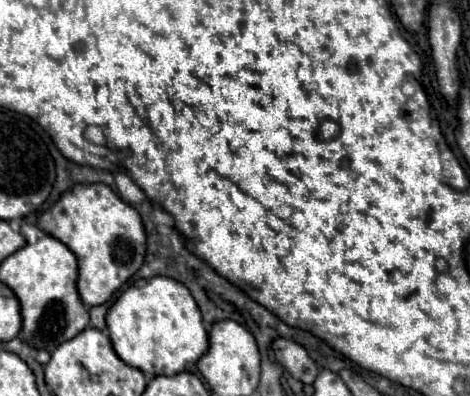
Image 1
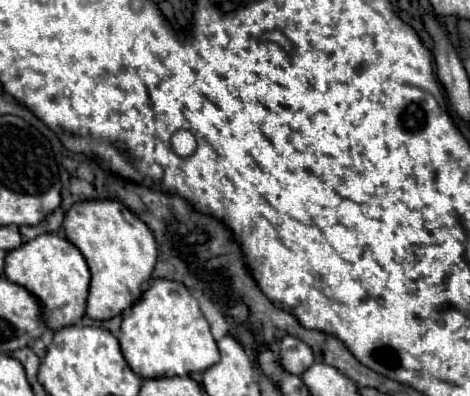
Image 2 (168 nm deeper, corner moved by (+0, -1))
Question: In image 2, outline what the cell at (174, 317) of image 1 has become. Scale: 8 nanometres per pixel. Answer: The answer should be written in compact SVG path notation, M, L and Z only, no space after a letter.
M157 278L133 308L123 314L119 344L131 370L143 378L189 376L219 362L219 350L199 302L189 294L185 284L165 278Z

